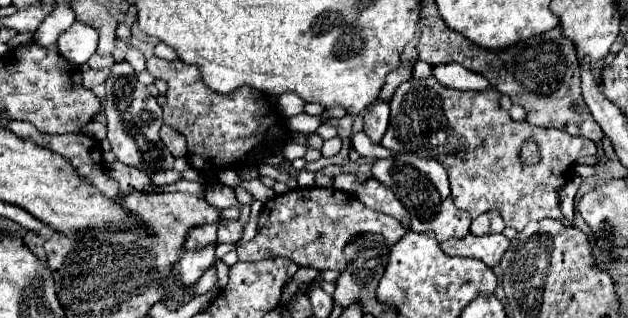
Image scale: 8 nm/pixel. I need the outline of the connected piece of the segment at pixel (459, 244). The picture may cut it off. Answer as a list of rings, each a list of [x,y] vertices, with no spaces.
[[[468,233],[464,239],[450,239],[446,243],[442,243],[442,251],[446,255],[456,255],[456,257],[474,257],[474,259],[482,259],[488,267],[494,267],[502,253],[508,249],[510,241],[502,235],[480,235],[474,237],[472,233]]]

